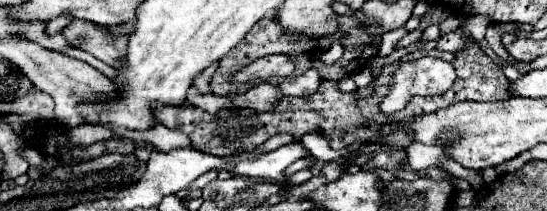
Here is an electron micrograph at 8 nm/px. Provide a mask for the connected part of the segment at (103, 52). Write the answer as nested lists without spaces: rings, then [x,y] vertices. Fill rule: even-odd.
[[[74,20],[62,30],[62,36],[78,48],[90,52],[108,66],[116,66],[126,58],[126,36],[112,38],[106,26],[96,26],[86,20]]]

